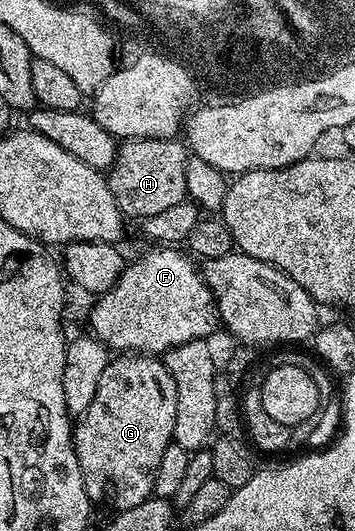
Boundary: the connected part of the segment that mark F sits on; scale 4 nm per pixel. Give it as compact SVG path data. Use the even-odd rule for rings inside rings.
M154 246L151 249L151 252L136 257L131 264L129 261L123 267L116 286L101 293L95 299L98 301L90 312L89 331L97 336L107 349L118 354L164 354L169 348L175 348L184 342L206 340L220 328L218 305L214 302L214 296L206 285L199 265L177 247Z

